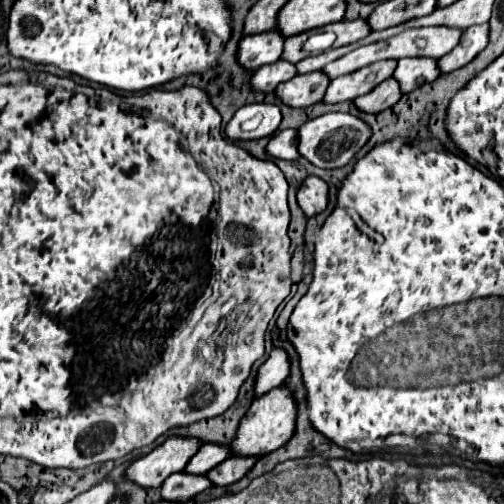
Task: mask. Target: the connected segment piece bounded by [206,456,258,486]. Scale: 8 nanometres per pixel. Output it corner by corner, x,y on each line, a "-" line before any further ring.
226,458
224,462
220,462
216,468
212,468
206,476
214,486
230,486
234,482
238,482
240,478
244,478
244,474
250,470
250,466
254,466
258,458

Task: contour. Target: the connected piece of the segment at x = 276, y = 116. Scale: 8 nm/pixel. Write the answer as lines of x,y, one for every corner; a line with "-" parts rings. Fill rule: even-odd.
248,104
226,124
226,136
230,140
260,140
274,134
280,120
282,114
274,104

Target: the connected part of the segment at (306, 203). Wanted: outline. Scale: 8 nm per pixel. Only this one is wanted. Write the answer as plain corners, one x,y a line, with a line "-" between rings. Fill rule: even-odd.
308,176
302,182
296,198
298,198
298,206
302,208
302,212
306,214
306,218
316,216
328,204
328,186
326,186
326,182
322,178

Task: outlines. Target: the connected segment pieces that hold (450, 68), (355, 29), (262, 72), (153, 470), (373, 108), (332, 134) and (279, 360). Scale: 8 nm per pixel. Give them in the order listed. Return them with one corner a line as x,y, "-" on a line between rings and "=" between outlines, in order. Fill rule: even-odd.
480,24
464,30
458,46
436,62
440,74
448,74
466,66
468,62
474,60
478,52
486,48
486,44
488,44
488,24
=
340,20
336,24
322,26
322,32
334,32
336,42
332,48
338,48
338,46
352,44
352,42
364,38
366,34
370,34
370,28
368,28
366,20
=
274,62
274,64
268,64
268,66
262,66
258,68
252,78
250,78
250,88
252,92
274,92
276,86
280,82
286,82
290,78
296,76
296,66
290,64
290,62
=
170,436
162,446
154,448
150,454
134,460
126,472
124,478
142,486
142,488
160,488
164,478
168,478
174,472
182,472
192,454
202,444
196,442
196,438
180,438
=
392,78
384,80
382,84
378,84
372,92
360,96
354,100
356,108
362,110
362,112
368,112
368,114
378,114
390,106
394,106
398,100
400,100
402,92
400,88
396,86
396,82
392,82
=
330,112
298,128
298,152
318,168
342,168
356,156
356,152
368,142
368,138
370,128
362,120
352,114
=
274,348
268,356
268,360
258,368
256,380
254,380
254,396
262,396
272,388
278,388
284,378
288,376
290,366
288,366
288,354
280,348

